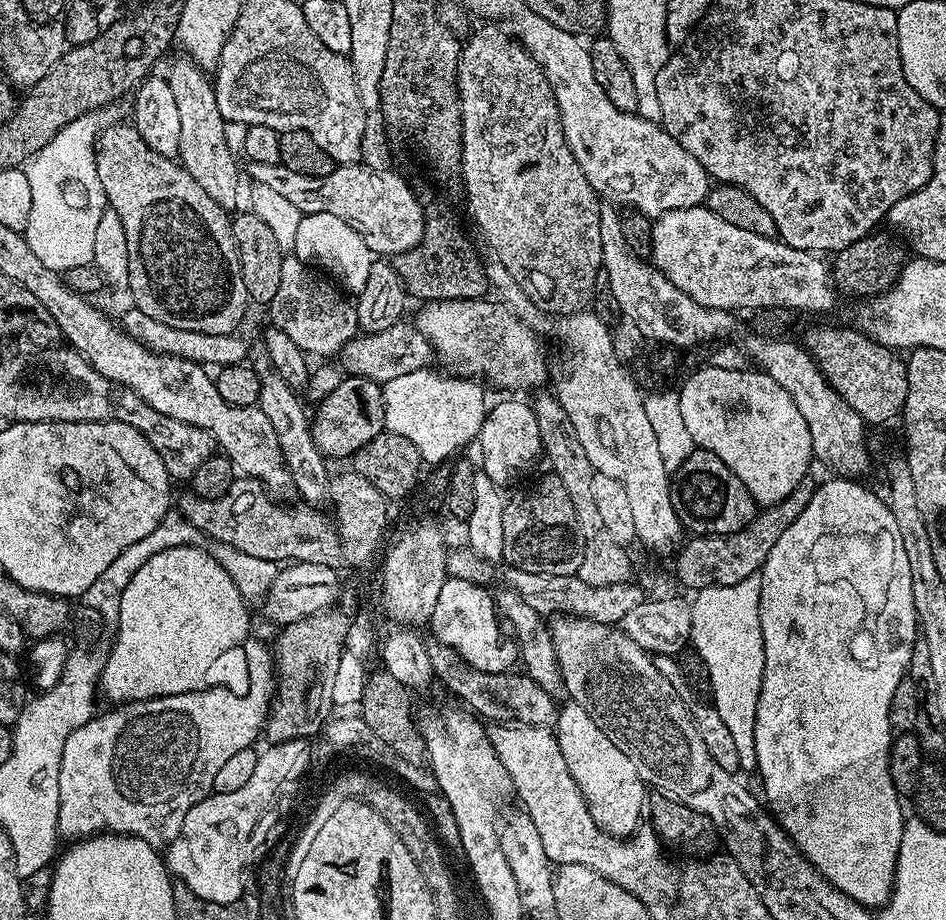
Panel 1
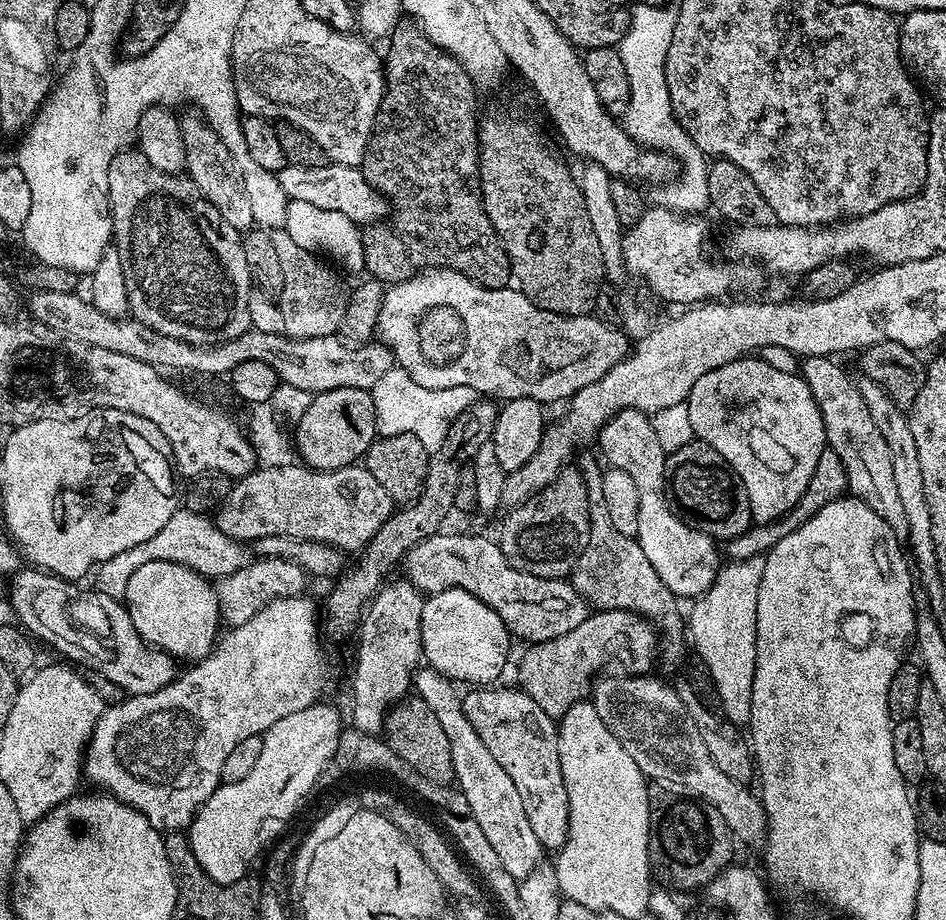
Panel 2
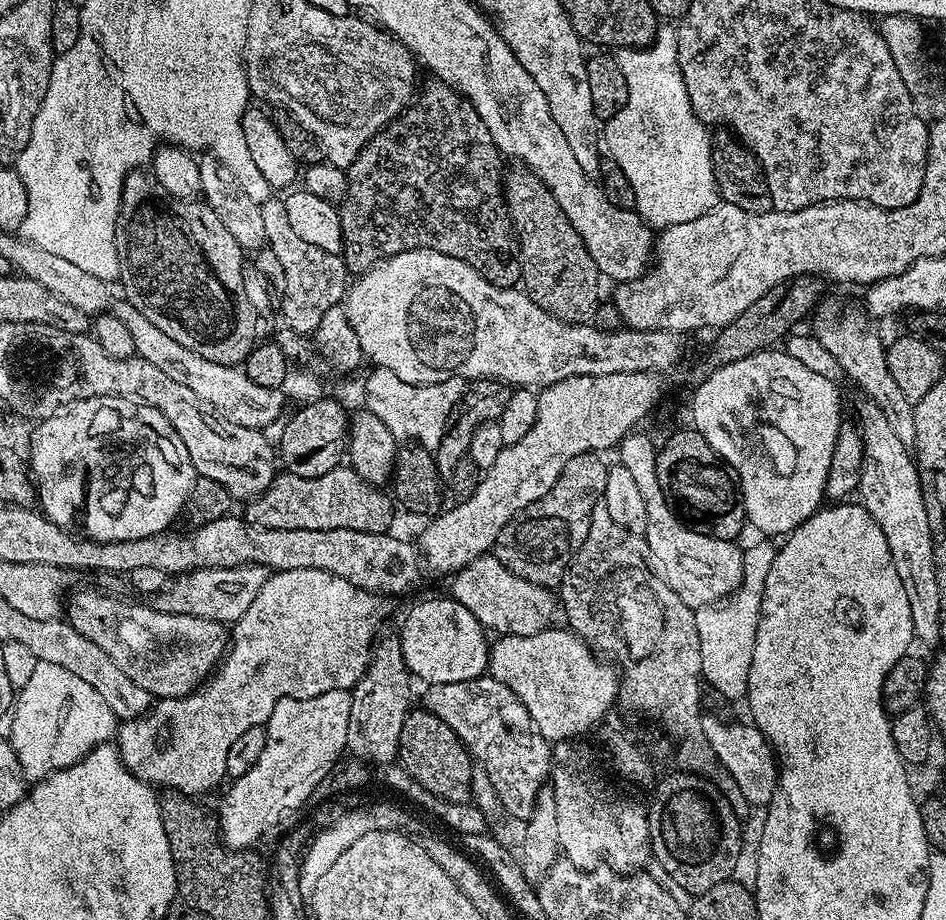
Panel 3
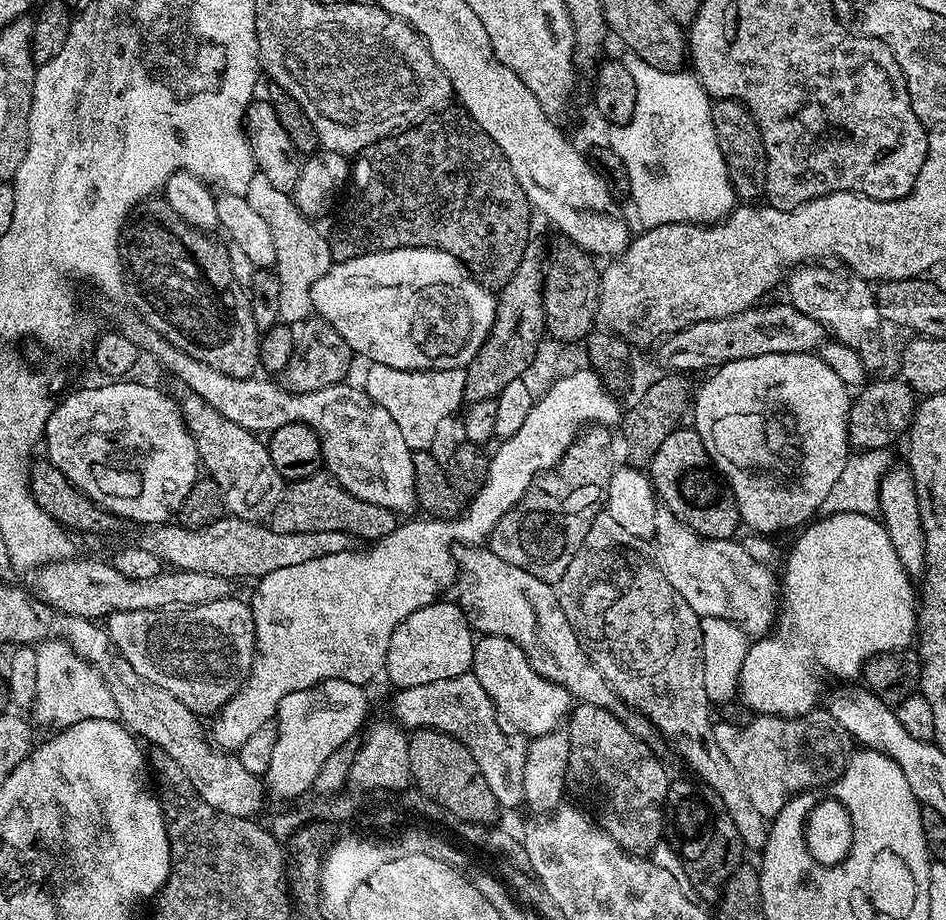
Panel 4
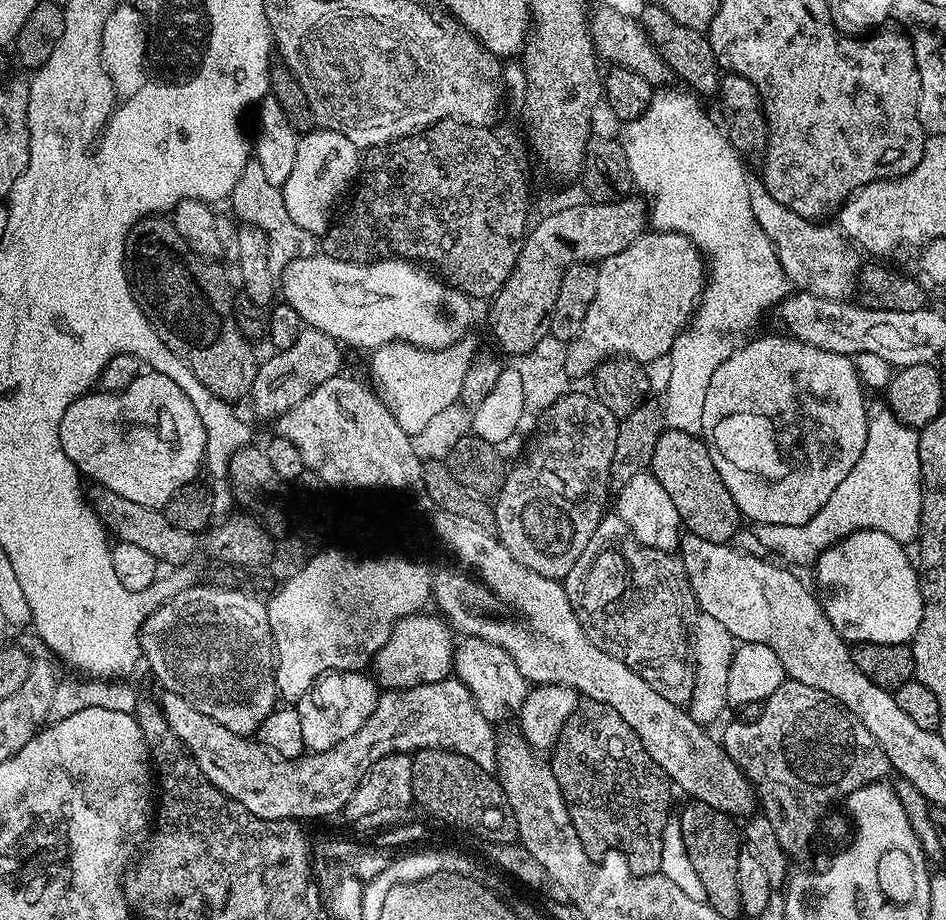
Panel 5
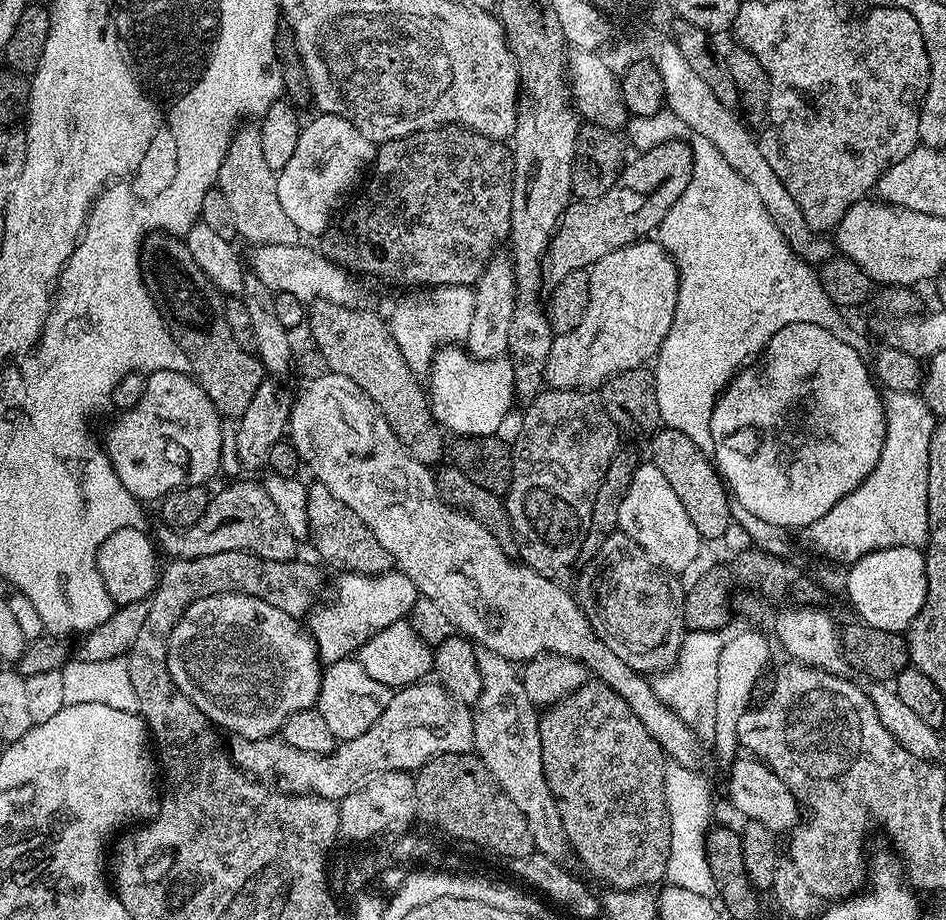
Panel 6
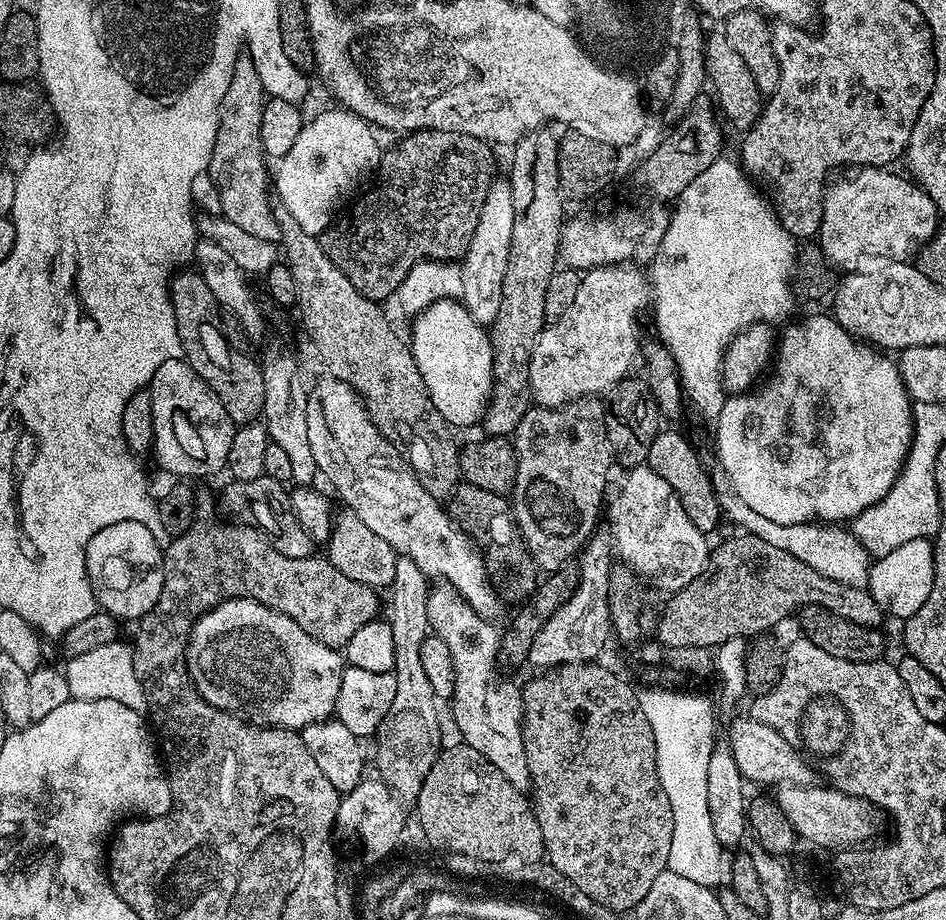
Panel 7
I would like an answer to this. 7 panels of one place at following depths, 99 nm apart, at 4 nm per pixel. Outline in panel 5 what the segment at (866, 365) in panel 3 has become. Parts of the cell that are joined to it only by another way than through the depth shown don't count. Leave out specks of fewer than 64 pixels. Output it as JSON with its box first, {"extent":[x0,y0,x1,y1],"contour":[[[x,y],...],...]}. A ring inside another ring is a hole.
{"extent":[748,179,862,301],"contour":[[[749,179],[748,189],[750,210],[754,210],[758,226],[776,248],[778,262],[782,262],[782,270],[788,276],[789,285],[818,298],[847,301],[856,291],[862,267],[861,253],[856,245],[840,231],[839,227],[832,225],[831,228],[828,222],[807,220],[794,214],[794,210],[782,206],[778,198],[768,193],[763,179]]]}

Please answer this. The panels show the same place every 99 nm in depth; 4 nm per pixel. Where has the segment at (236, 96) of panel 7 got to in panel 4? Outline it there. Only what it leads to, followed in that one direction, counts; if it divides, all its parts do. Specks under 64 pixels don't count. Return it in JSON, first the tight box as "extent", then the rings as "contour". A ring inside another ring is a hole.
{"extent":[247,172,334,326],"contour":[[[257,172],[250,182],[247,198],[251,208],[270,225],[274,233],[274,254],[276,255],[275,274],[280,282],[280,318],[289,326],[303,325],[309,316],[313,315],[312,287],[322,274],[332,269],[334,263],[332,251],[328,245],[328,236],[320,233],[315,228],[313,221],[298,210],[295,200],[291,195],[282,190],[277,190],[266,174]]]}

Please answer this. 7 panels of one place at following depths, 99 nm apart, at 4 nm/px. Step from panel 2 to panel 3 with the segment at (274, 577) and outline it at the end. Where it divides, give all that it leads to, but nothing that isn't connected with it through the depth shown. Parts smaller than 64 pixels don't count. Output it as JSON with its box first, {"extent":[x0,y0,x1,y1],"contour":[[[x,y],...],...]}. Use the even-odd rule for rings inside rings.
{"extent":[154,564,269,626],"contour":[[[257,564],[229,568],[194,568],[169,579],[164,587],[155,593],[154,607],[159,612],[201,616],[231,626],[242,618],[242,614],[246,614],[246,610],[250,610],[254,598],[258,598],[258,590],[262,590],[269,575],[269,569]]]}

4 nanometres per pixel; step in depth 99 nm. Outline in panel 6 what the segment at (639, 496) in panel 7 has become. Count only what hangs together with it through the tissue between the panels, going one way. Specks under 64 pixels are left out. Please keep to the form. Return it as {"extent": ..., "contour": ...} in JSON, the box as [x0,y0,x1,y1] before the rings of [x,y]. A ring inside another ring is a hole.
{"extent":[618,462,702,574],"contour":[[[642,462],[634,470],[634,482],[622,498],[622,510],[618,510],[619,531],[625,532],[652,560],[656,561],[665,572],[681,574],[696,560],[700,552],[702,537],[694,530],[694,522],[686,515],[686,509],[678,494],[666,482],[662,470],[651,462]]]}

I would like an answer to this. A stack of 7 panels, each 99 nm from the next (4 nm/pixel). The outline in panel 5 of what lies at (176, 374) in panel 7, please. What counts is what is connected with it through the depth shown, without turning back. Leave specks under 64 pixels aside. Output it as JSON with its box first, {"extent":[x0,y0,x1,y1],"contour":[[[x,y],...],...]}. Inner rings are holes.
{"extent":[60,370,208,509],"contour":[[[144,370],[121,392],[93,390],[79,396],[62,414],[60,449],[74,462],[81,477],[98,482],[99,487],[114,490],[138,506],[163,509],[182,486],[193,483],[205,463],[208,450],[208,430],[194,402],[186,398],[186,390],[178,386],[175,375],[164,370]]]}

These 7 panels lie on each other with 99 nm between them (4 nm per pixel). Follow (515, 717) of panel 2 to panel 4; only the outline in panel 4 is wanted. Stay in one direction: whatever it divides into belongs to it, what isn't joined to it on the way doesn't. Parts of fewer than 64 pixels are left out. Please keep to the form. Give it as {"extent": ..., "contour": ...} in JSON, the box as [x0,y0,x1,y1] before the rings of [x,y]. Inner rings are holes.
{"extent":[392,674,529,809],"contour":[[[471,674],[458,678],[442,678],[442,682],[426,682],[426,686],[401,688],[392,700],[392,712],[397,724],[408,730],[434,728],[445,732],[470,750],[482,778],[486,778],[501,809],[516,808],[524,801],[524,767],[529,737],[507,720],[482,690],[482,682]]]}

